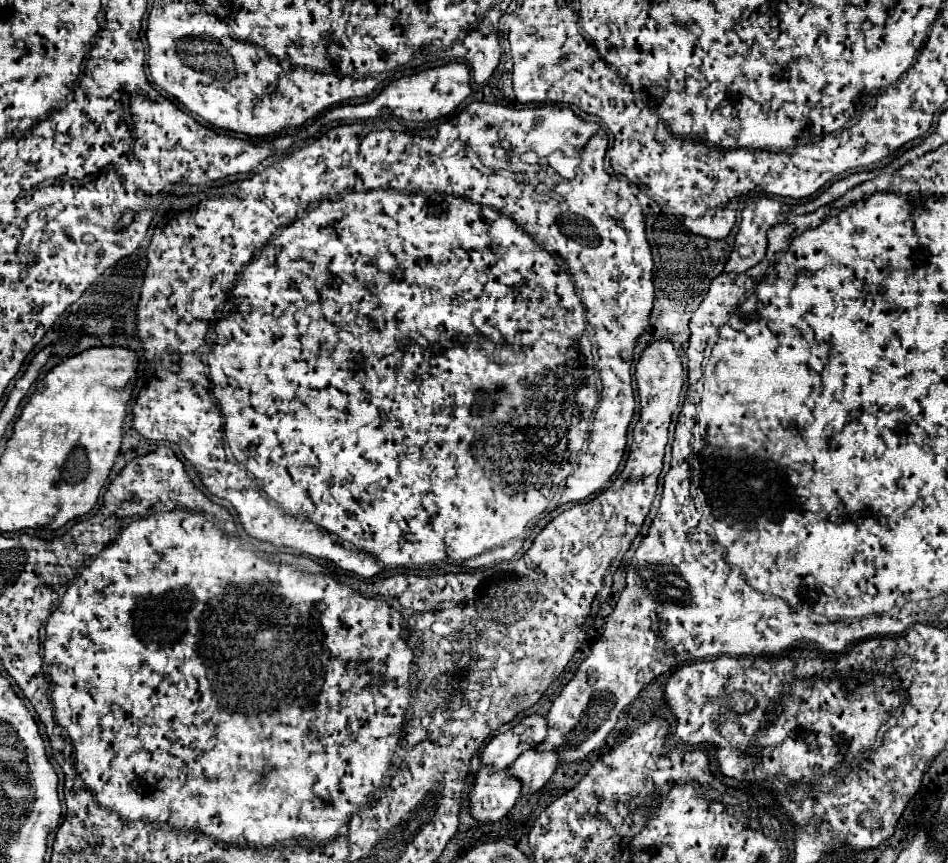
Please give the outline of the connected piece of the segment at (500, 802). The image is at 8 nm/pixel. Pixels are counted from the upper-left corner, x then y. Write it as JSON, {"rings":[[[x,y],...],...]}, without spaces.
{"rings":[[[470,766],[468,777],[474,777],[474,789],[470,791],[472,817],[480,823],[492,823],[504,817],[520,797],[520,787],[506,771],[490,773],[490,767]]]}

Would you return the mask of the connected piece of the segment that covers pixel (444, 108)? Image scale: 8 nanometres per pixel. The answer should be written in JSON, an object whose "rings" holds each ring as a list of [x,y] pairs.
{"rings":[[[448,63],[442,67],[426,69],[422,73],[396,79],[372,101],[360,105],[344,105],[342,119],[372,119],[379,117],[380,113],[388,113],[406,121],[434,121],[452,115],[470,93],[472,89],[468,67],[464,63]]]}

